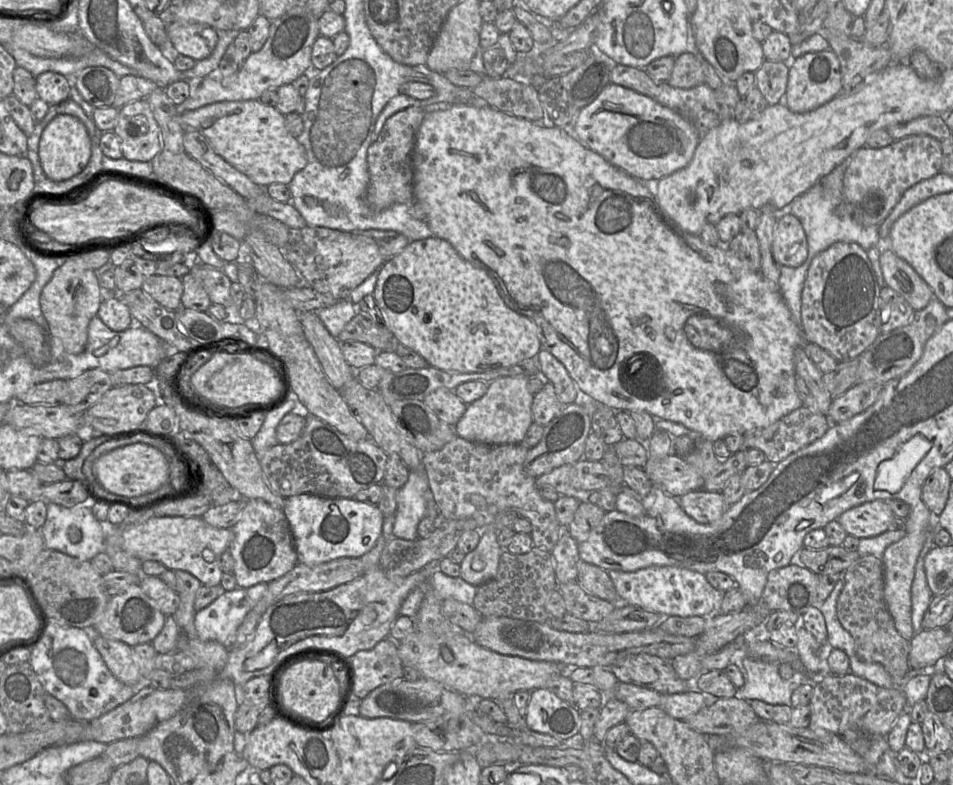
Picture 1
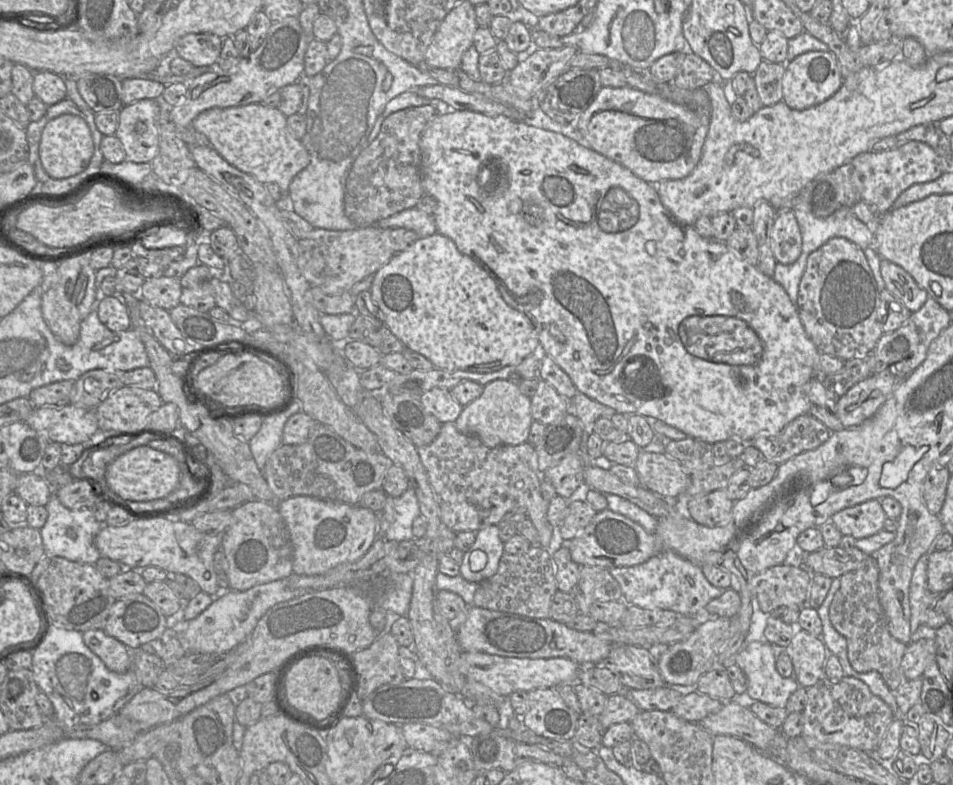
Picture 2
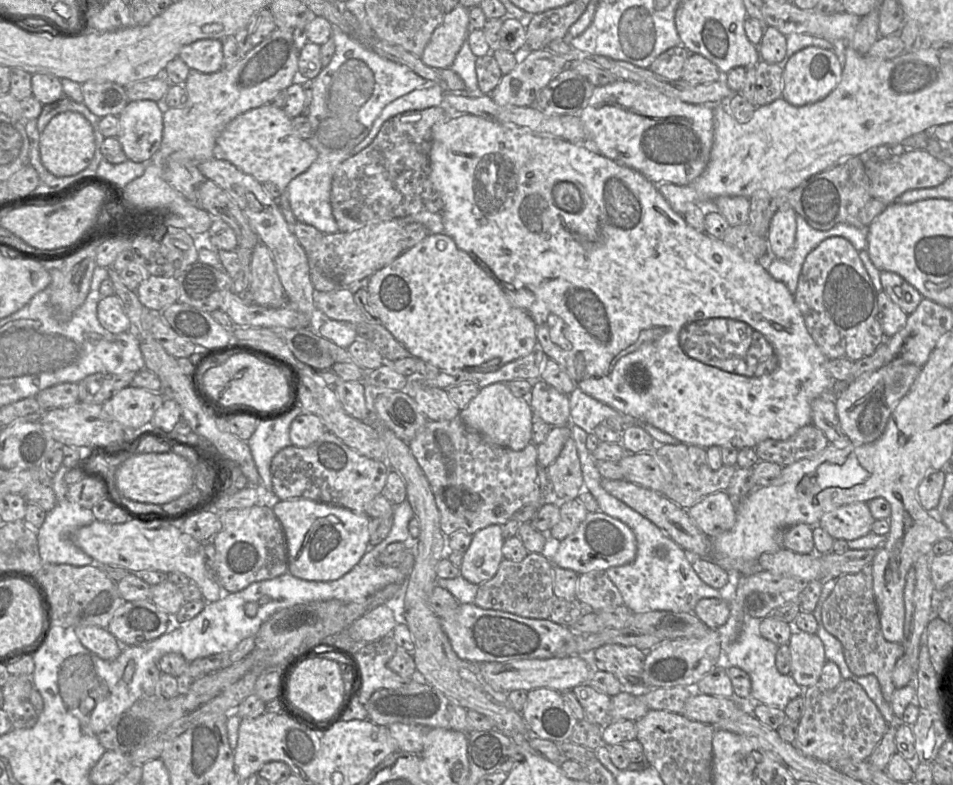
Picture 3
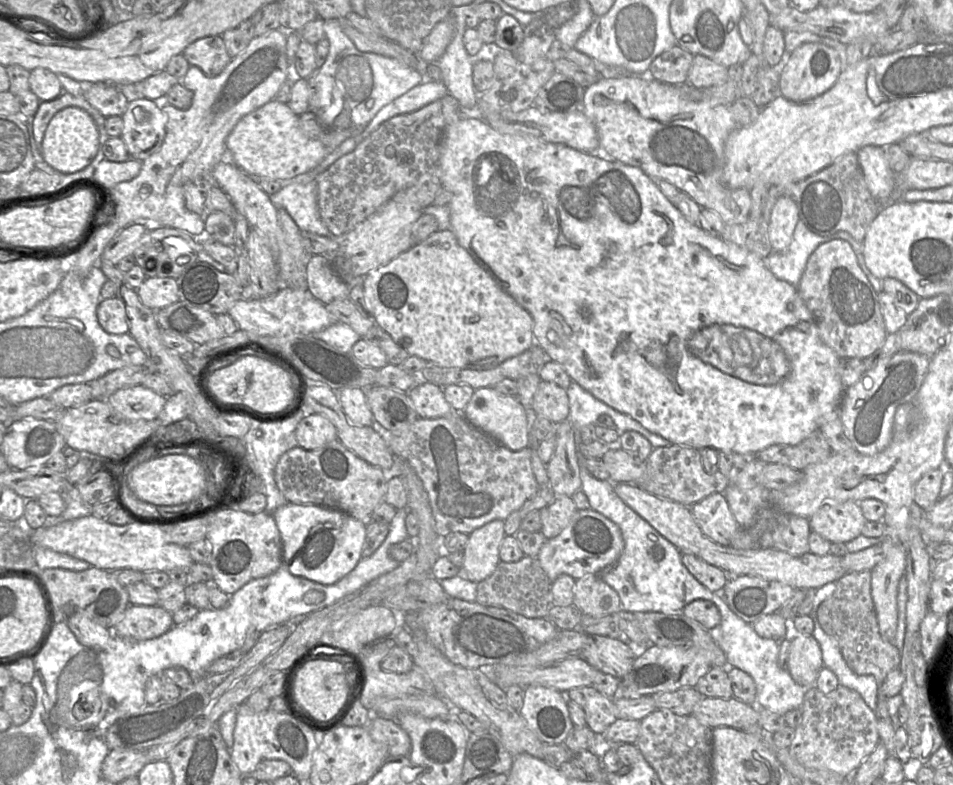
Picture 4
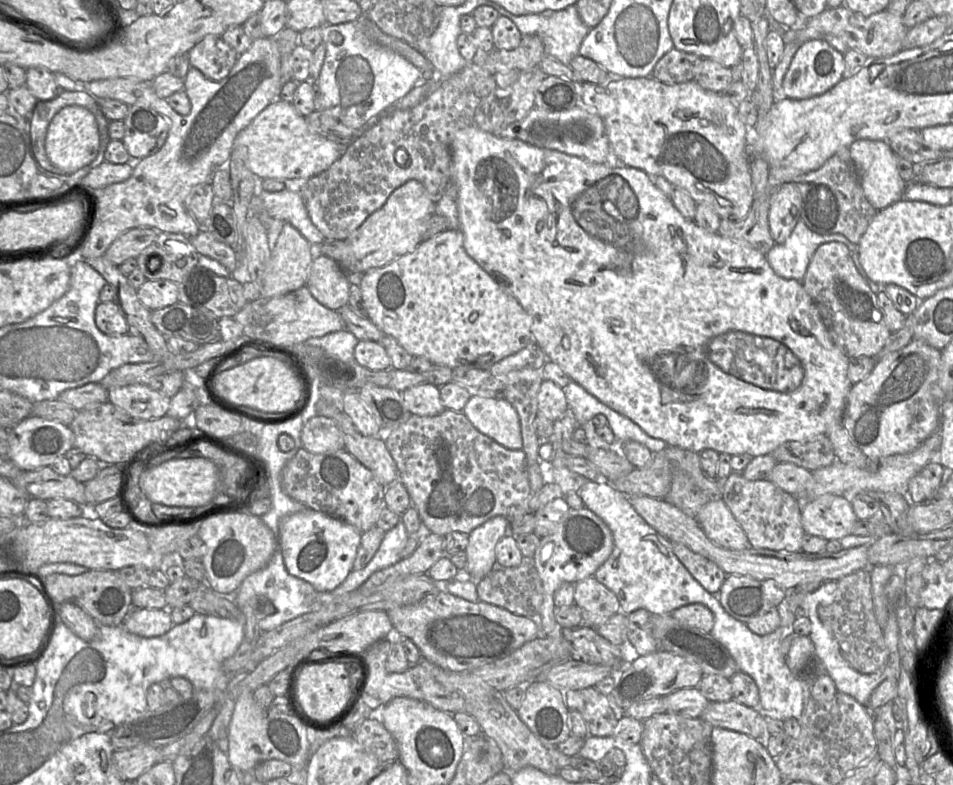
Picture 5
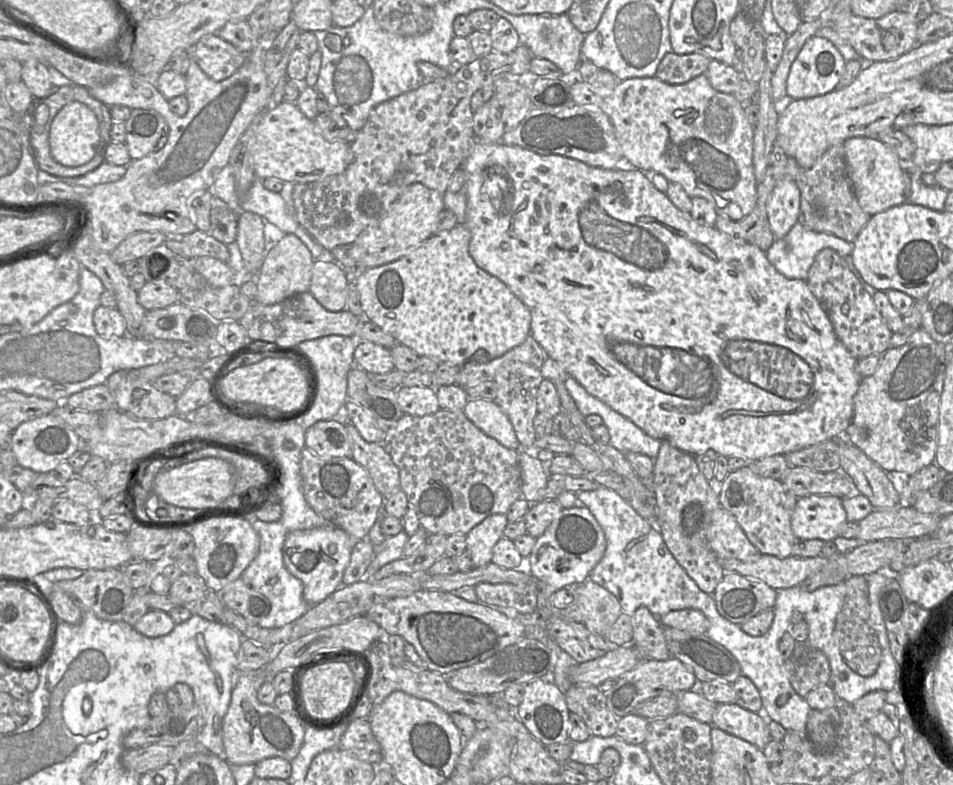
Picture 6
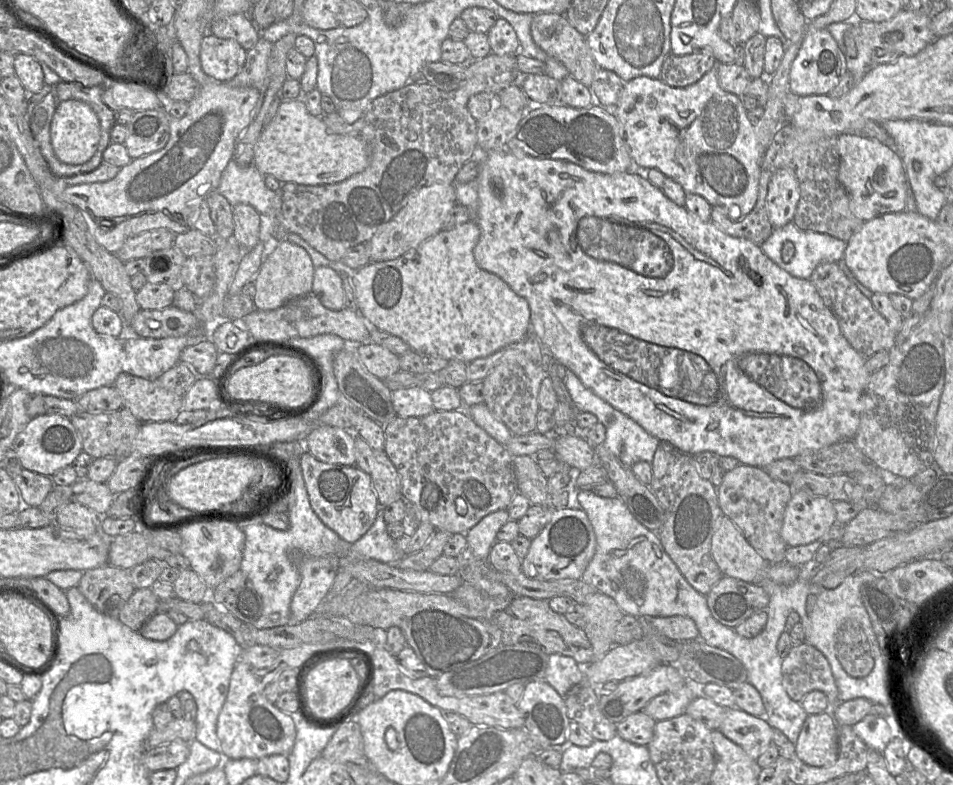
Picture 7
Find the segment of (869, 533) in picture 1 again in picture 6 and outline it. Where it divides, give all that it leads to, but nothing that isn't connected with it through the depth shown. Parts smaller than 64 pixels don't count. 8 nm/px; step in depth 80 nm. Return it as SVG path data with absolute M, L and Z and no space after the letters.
M830 495L798 498L791 518L793 534L799 540L833 541L847 523L842 499Z

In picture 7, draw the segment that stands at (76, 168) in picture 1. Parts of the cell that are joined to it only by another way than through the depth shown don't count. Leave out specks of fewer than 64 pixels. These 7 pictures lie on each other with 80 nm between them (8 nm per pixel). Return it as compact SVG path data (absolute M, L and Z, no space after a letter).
M79 100L62 101L57 106L50 126L50 143L55 156L69 165L82 165L94 156L101 137L100 122L94 110Z

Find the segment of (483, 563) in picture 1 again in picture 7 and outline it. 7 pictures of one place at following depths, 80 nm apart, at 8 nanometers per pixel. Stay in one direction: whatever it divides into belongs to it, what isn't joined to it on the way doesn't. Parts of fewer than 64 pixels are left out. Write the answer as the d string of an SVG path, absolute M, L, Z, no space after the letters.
M506 509L497 510L482 518L466 533L468 547L478 559L488 561L490 550L497 541L496 535L509 519Z

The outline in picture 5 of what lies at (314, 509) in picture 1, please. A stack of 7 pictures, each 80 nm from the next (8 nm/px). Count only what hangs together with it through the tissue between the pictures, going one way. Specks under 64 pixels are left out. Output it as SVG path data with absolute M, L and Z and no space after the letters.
M311 508L284 517L279 524L279 547L287 571L321 592L334 590L353 570L361 536L356 527Z

